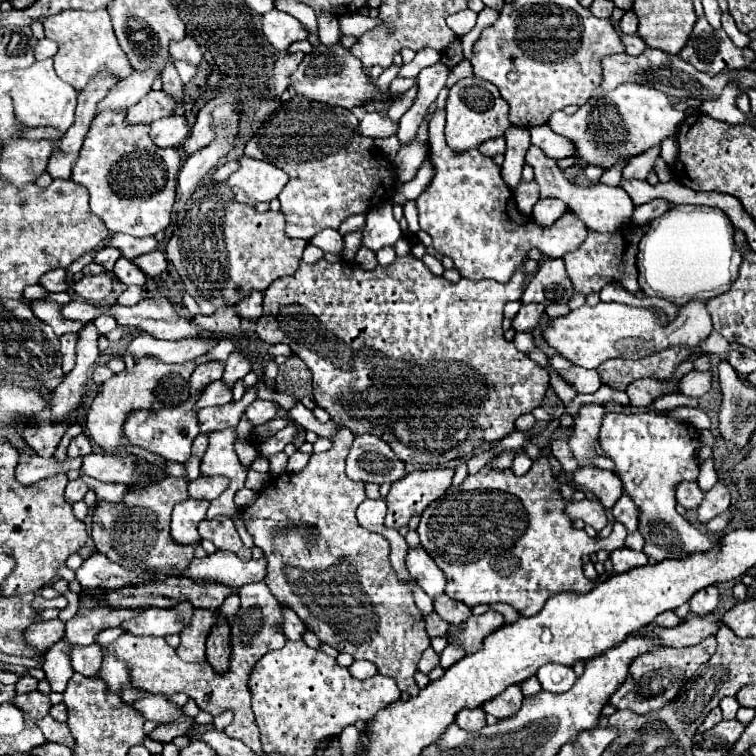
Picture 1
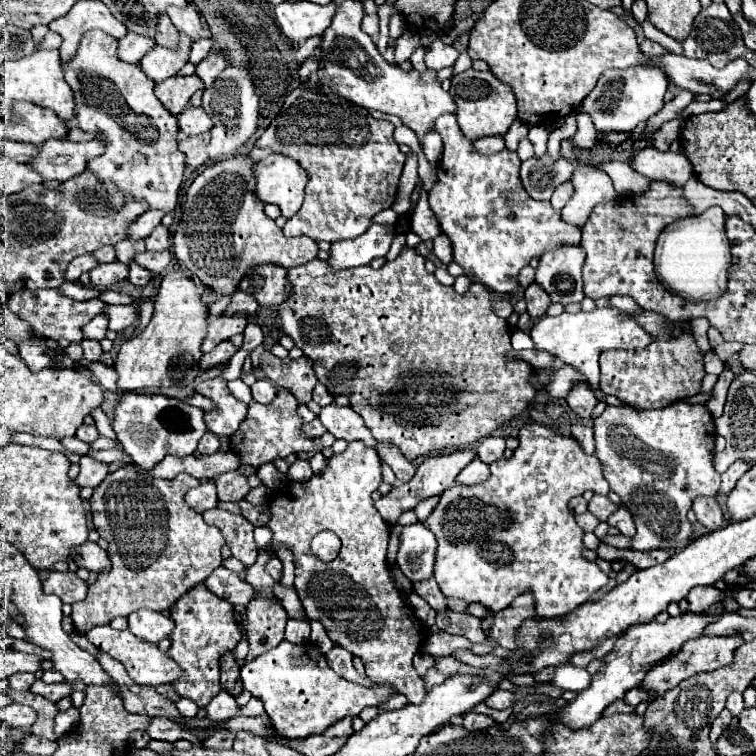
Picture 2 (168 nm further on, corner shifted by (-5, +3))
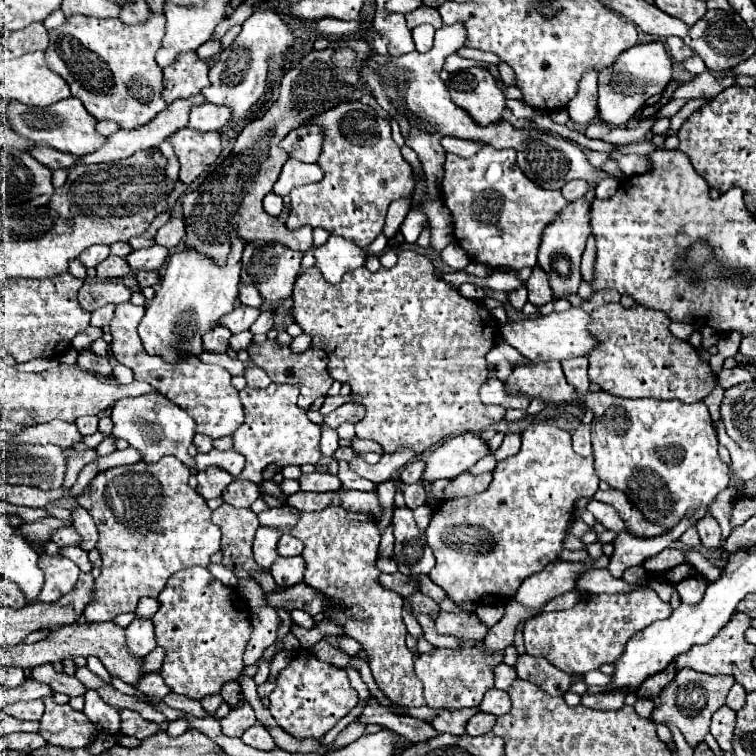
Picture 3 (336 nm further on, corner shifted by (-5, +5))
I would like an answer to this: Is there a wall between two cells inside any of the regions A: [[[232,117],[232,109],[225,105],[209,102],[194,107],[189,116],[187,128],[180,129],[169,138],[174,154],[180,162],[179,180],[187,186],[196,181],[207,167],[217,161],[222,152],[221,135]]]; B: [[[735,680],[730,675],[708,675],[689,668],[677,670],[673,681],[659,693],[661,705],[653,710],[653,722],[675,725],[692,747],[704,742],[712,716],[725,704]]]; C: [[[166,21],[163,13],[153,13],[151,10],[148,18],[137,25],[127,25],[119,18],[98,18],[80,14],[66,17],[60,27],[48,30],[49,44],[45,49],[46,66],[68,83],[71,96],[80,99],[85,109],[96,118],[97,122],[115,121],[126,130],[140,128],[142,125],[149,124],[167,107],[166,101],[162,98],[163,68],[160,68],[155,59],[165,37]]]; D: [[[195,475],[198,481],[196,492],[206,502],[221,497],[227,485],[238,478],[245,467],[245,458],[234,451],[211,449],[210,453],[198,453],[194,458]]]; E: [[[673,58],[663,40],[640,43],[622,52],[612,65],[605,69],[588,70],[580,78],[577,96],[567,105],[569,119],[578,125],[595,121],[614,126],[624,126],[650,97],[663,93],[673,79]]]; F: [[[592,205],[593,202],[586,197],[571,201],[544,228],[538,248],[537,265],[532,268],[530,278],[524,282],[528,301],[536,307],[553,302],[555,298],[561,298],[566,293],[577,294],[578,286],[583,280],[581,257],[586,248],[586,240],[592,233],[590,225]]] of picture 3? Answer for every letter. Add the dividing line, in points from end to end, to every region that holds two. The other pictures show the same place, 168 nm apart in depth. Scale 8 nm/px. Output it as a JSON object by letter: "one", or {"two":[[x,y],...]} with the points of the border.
{"A":{"two":[[187,128],[190,127],[203,131],[218,130],[221,132]]},"B":"one","C":"one","D":{"two":[[195,471],[201,471],[206,467],[214,466],[223,468],[234,477]]},"E":{"two":[[599,70],[596,79],[598,120]]},"F":{"two":[[537,263],[548,277],[548,284],[554,298]]}}

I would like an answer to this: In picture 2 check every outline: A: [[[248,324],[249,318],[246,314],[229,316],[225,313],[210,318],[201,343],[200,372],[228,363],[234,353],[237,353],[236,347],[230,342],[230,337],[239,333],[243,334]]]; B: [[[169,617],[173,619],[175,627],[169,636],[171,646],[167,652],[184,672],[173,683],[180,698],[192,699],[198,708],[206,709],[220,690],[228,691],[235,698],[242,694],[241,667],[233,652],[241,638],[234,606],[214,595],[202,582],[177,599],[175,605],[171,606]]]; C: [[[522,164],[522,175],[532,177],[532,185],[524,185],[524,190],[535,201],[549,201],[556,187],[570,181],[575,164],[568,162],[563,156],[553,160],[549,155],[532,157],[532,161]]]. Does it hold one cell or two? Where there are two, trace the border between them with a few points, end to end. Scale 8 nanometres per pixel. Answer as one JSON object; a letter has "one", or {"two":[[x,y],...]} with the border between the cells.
{"A":{"two":[[229,340],[223,340],[202,354]]},"B":{"two":[[232,651],[227,650],[218,660],[219,682],[222,689]]},"C":"one"}

